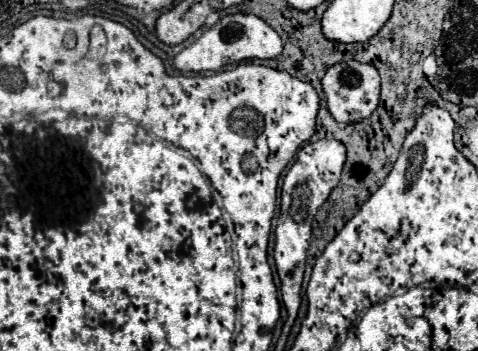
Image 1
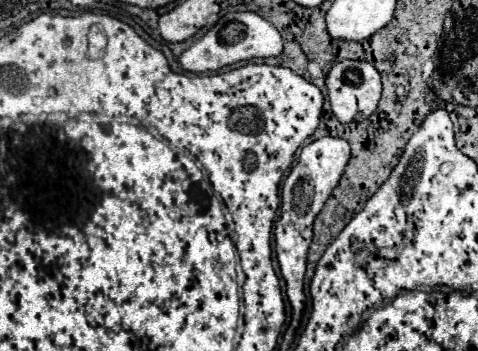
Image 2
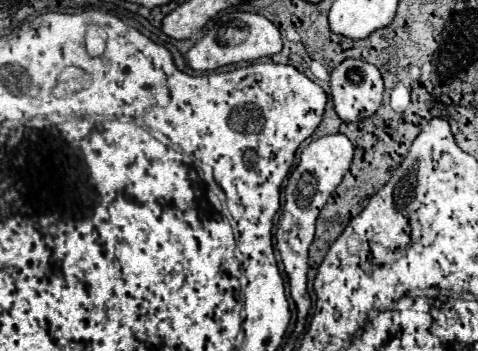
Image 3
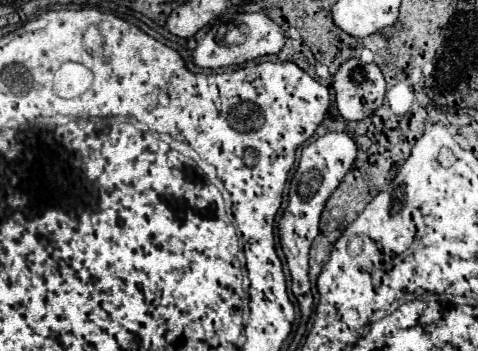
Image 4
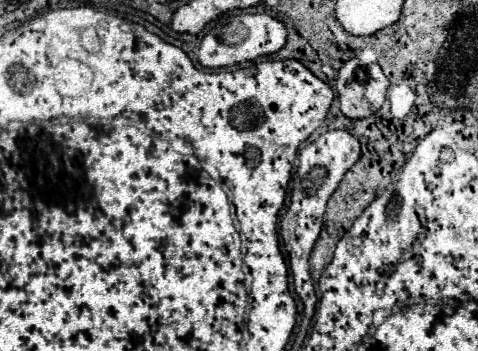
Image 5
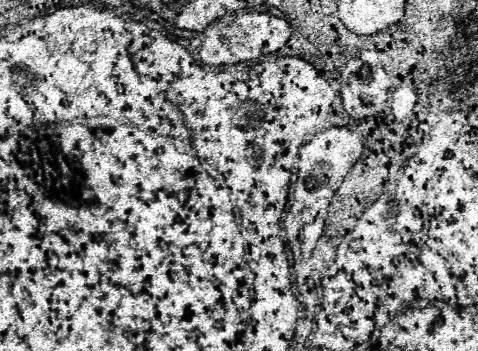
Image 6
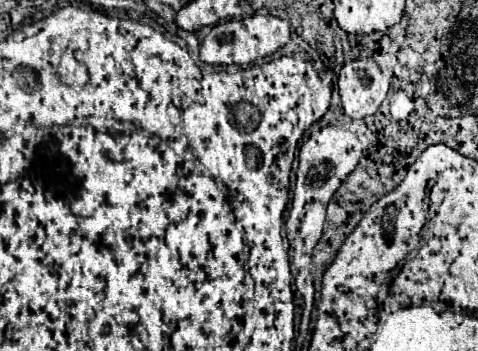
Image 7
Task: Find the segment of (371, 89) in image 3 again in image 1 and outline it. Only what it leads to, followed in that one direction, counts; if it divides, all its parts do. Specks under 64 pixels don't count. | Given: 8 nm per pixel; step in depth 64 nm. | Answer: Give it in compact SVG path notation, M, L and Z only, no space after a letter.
M340 62L326 70L322 78L322 88L326 94L326 104L330 114L336 122L360 122L368 118L380 98L380 76L378 70L372 64L360 64L360 62Z

